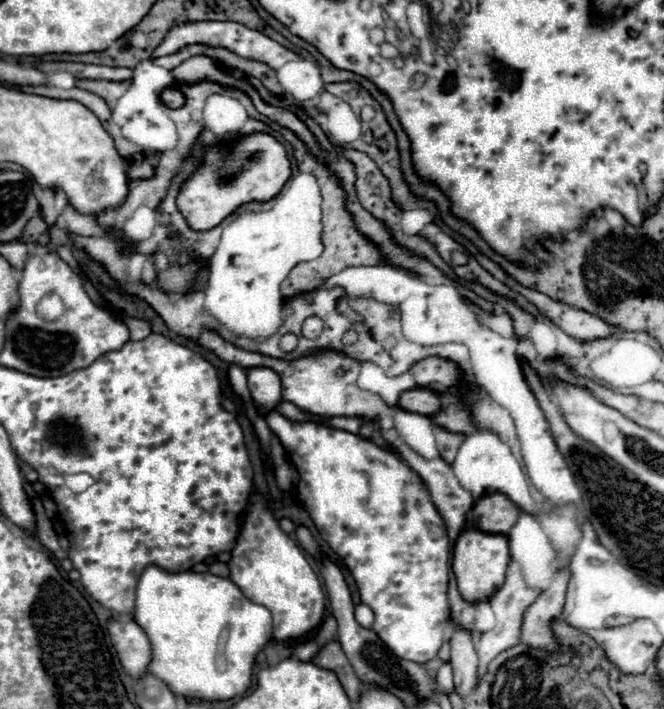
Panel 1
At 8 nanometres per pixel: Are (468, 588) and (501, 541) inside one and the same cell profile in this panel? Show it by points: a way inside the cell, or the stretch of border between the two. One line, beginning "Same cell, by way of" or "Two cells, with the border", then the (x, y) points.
Same cell, by way of (473, 581), (501, 557)

